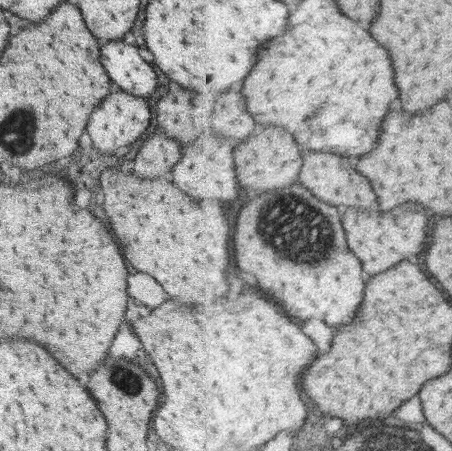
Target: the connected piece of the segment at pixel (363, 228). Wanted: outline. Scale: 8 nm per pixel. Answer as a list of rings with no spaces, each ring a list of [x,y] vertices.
[[[408,204],[396,208],[394,212],[364,212],[360,208],[350,208],[344,222],[348,246],[356,256],[360,256],[364,271],[370,276],[378,276],[396,264],[418,256],[426,248],[426,238],[430,232],[428,210],[418,204]]]

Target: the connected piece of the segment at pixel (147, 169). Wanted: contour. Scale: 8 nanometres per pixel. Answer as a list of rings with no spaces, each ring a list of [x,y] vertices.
[[[160,131],[150,135],[138,151],[134,162],[134,172],[142,178],[160,178],[168,174],[180,160],[182,152],[178,142],[160,136]]]

